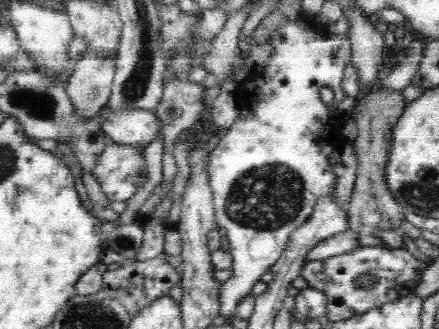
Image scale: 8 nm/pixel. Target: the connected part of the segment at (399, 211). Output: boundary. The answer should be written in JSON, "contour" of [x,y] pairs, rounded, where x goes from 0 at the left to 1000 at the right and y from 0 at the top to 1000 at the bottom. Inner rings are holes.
{"contour":[[[841,280],[831,304],[806,322],[802,359],[813,371],[815,413],[804,429],[815,483],[806,574],[793,614],[790,666],[797,696],[820,711],[859,717],[868,699],[895,699],[923,672],[925,638],[909,626],[875,553],[875,508],[884,498],[895,383],[925,325],[918,292],[900,280]]]}

